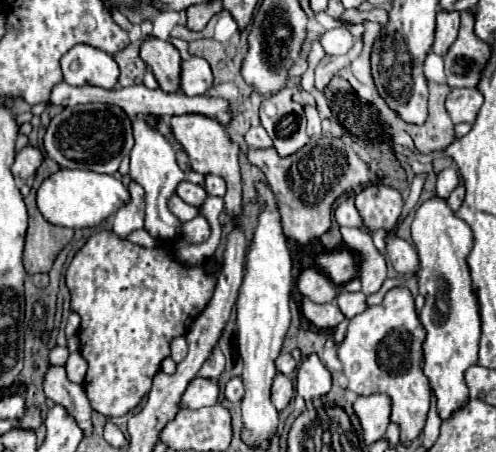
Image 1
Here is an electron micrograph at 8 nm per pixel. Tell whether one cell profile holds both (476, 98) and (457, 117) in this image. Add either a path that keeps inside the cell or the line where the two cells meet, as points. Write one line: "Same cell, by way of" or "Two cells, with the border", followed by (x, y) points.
Same cell, by way of (467, 109)

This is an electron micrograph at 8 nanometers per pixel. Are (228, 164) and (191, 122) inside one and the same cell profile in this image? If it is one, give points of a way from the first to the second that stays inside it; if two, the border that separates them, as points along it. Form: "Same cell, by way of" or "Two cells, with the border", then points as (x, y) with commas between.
Same cell, by way of (218, 136)

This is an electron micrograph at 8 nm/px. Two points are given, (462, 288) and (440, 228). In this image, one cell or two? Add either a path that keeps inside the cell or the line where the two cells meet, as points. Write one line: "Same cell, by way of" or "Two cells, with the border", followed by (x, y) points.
Same cell, by way of (448, 258)

